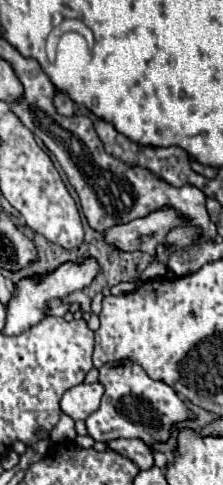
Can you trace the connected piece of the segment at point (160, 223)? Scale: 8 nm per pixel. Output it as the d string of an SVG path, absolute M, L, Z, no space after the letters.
M163 208L129 224L119 224L109 228L105 232L105 242L121 252L141 250L155 256L157 244L163 244L167 232L183 222L185 220L179 218L175 210Z

